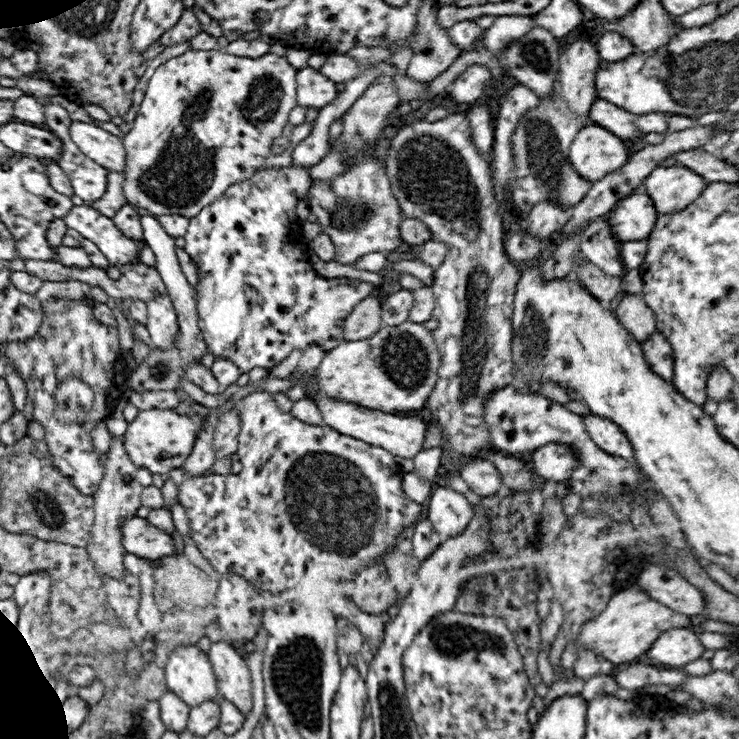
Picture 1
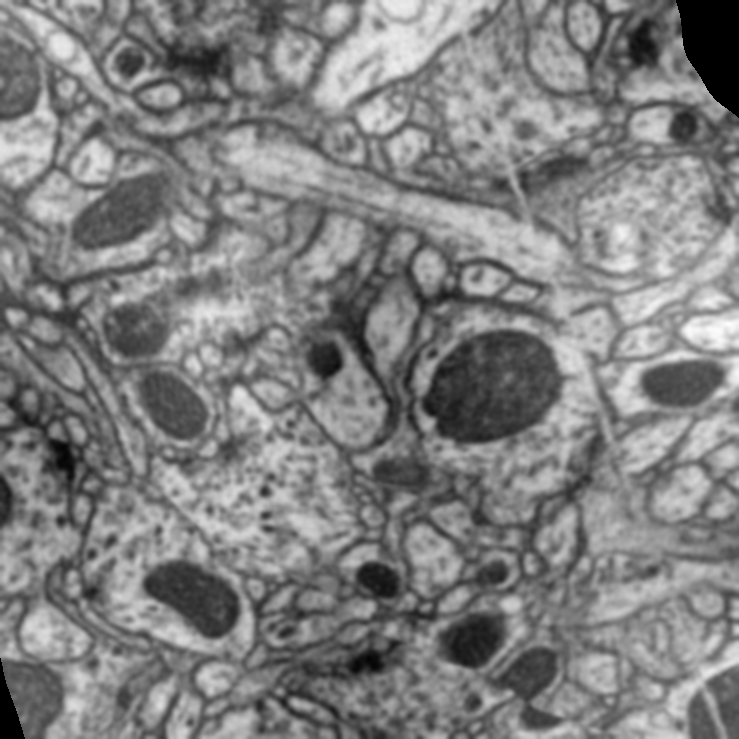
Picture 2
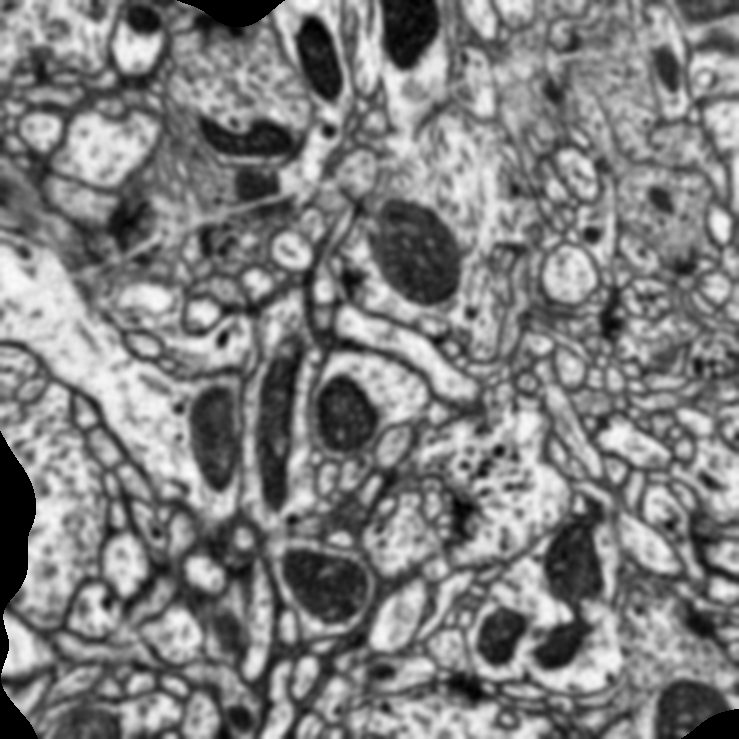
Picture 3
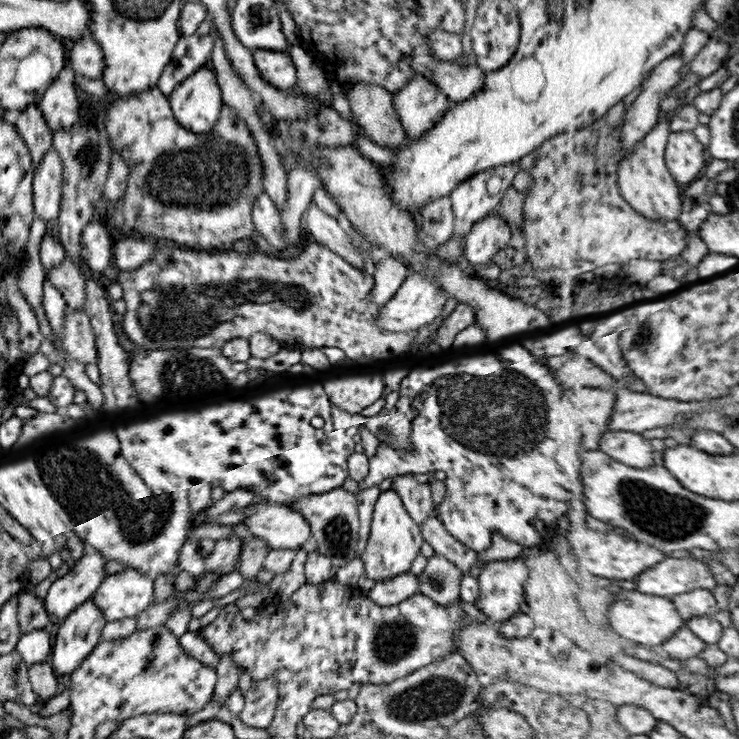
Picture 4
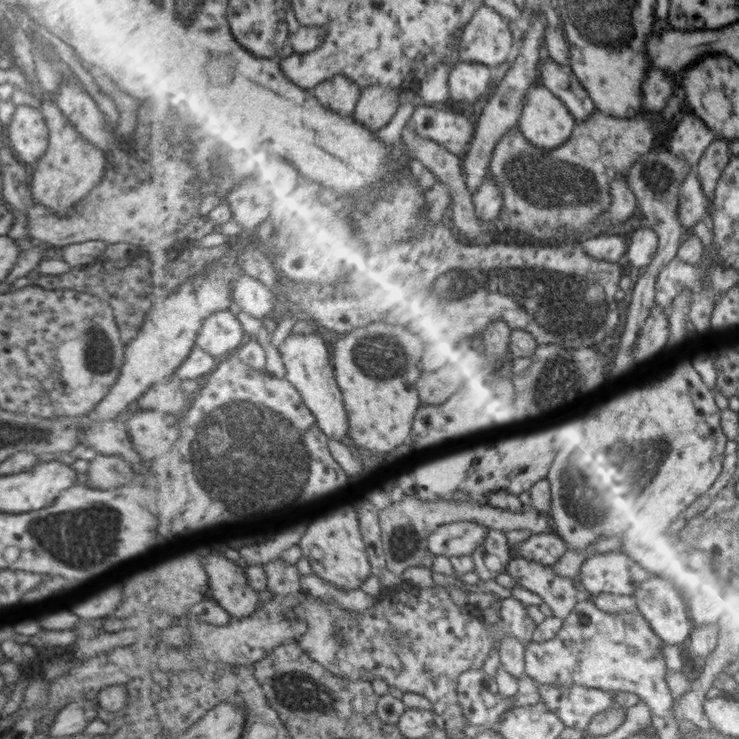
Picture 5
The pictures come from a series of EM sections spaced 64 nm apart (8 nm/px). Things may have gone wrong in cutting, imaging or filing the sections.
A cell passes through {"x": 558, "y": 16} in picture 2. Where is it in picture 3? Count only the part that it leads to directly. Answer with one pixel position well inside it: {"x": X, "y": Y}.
{"x": 97, "y": 149}

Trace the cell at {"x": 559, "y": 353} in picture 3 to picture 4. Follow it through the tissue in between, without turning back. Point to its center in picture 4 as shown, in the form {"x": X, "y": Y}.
{"x": 282, "y": 528}

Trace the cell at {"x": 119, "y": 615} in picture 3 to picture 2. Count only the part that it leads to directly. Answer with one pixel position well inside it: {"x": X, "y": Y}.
{"x": 127, "y": 66}

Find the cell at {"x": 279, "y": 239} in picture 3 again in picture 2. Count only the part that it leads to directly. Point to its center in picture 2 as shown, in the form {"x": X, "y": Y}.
{"x": 480, "y": 281}

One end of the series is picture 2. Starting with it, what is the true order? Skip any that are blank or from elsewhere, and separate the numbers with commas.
2, 4, 5, 1, 3

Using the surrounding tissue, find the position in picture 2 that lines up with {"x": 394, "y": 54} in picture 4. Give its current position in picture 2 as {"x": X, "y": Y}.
{"x": 255, "y": 24}

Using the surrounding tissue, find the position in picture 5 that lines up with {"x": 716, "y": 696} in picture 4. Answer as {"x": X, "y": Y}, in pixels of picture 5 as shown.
{"x": 32, "y": 667}

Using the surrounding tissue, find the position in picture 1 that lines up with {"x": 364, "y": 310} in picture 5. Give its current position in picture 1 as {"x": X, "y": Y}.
{"x": 448, "y": 368}

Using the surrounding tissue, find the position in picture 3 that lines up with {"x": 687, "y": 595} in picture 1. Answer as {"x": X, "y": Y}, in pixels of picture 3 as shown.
{"x": 51, "y": 197}

